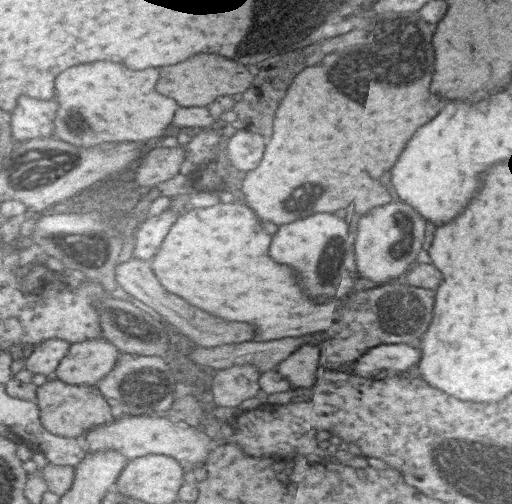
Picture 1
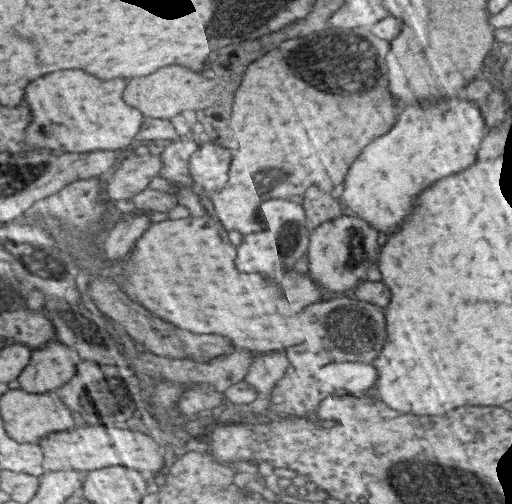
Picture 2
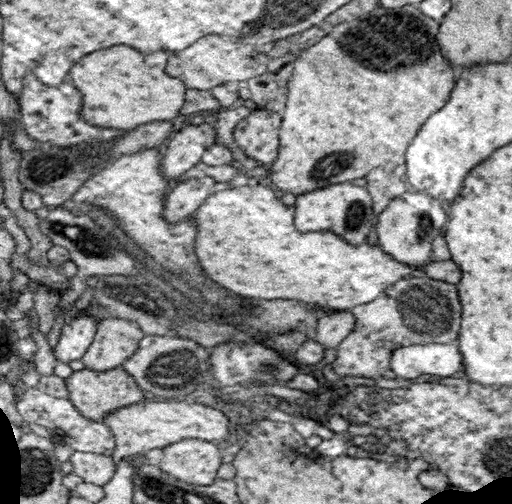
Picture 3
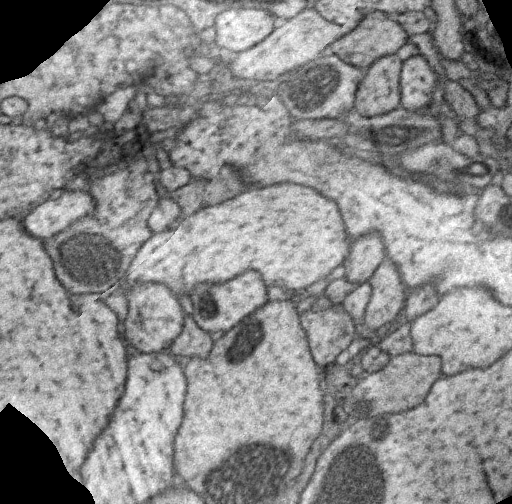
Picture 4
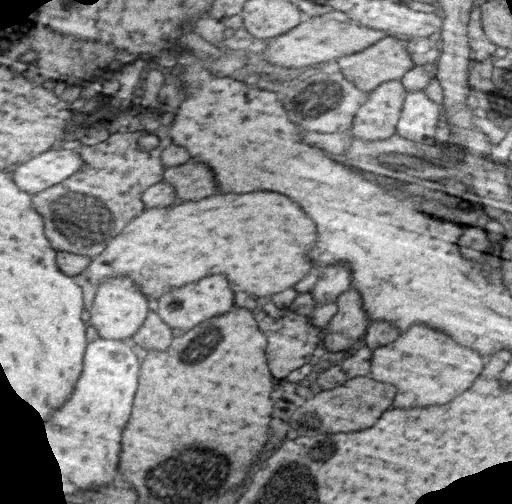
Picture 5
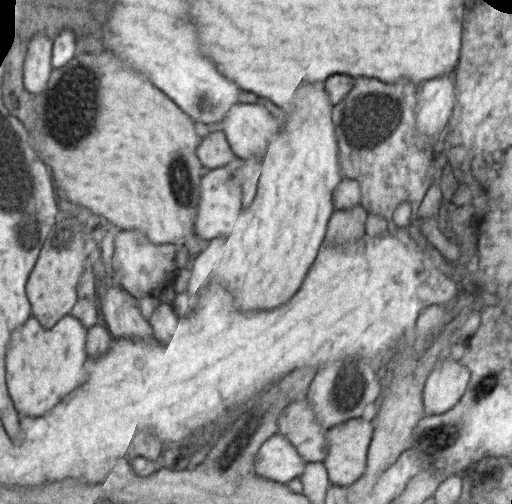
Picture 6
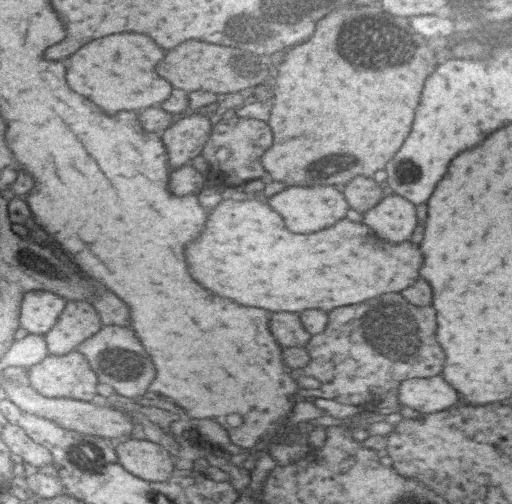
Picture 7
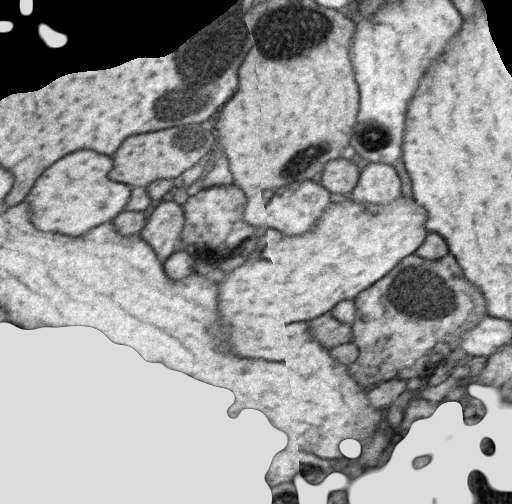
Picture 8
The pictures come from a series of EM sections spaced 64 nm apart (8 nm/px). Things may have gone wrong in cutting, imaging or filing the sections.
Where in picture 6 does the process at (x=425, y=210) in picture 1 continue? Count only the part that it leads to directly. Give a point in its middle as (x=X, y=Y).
(x=150, y=29)

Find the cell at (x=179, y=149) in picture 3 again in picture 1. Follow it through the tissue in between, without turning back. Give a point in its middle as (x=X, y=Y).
(x=160, y=165)

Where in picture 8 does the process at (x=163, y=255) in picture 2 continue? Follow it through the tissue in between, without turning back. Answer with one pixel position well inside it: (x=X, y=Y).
(x=270, y=310)

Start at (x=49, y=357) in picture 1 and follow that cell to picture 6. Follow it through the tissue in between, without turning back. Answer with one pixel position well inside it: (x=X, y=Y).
(x=278, y=460)

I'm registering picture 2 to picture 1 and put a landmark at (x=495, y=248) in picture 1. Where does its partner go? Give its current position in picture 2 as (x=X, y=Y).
(x=447, y=266)

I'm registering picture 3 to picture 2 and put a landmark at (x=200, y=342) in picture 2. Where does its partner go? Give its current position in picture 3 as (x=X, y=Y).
(x=264, y=309)

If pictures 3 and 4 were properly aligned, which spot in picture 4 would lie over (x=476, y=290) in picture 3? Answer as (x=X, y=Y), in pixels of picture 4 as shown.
(x=50, y=298)

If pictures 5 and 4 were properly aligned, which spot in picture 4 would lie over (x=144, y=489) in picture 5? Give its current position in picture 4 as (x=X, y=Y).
(x=209, y=498)

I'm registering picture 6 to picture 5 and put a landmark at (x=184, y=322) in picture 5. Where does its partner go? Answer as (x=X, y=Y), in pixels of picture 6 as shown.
(x=210, y=182)

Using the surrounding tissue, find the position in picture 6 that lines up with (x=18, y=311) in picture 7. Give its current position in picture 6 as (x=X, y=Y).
(x=272, y=482)

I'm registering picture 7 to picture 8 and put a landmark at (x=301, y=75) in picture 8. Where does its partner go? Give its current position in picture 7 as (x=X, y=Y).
(x=366, y=84)

